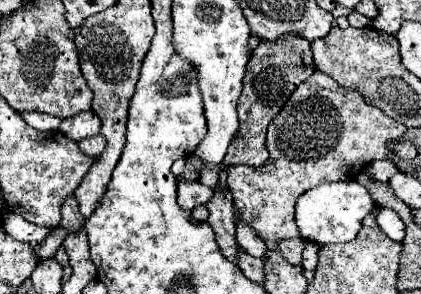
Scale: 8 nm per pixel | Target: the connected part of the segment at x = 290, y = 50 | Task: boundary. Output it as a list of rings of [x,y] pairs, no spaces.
[[[282,36],[276,42],[260,42],[250,56],[244,76],[244,90],[238,100],[238,118],[240,128],[230,142],[230,148],[224,156],[226,166],[234,164],[248,164],[248,166],[262,166],[268,160],[266,150],[266,128],[274,120],[274,116],[282,110],[284,102],[296,90],[300,82],[304,82],[314,72],[312,50],[310,42],[302,40],[300,36]]]

